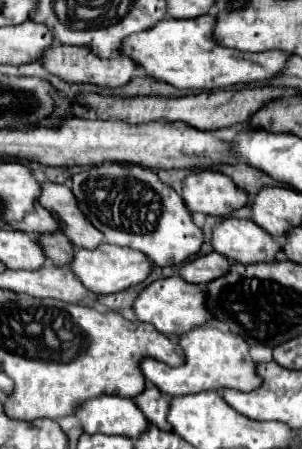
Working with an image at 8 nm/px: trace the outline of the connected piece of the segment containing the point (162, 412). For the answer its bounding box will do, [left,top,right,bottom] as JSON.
[136,386,172,432]

